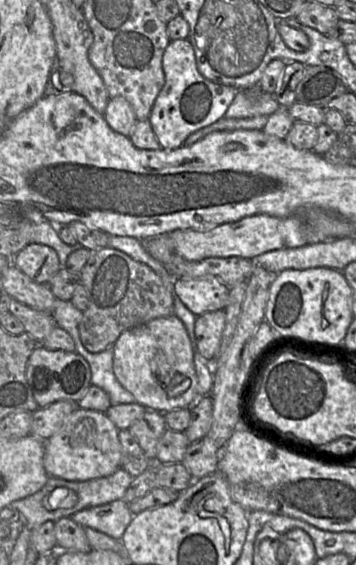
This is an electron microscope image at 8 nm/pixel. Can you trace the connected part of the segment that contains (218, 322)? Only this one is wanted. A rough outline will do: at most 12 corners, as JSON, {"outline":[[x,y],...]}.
{"outline":[[224,310],[197,316],[195,351],[206,360],[219,354]]}

